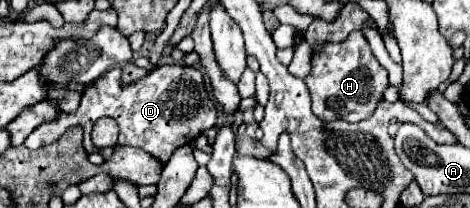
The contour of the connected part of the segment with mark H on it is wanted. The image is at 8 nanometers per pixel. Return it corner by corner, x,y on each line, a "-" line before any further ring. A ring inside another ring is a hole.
351,31
349,37
341,43
323,43
321,51
311,55
311,71
309,75
303,79
309,95
311,95
311,109
313,115
323,119
323,121
335,121
335,119
345,119
351,123
357,123
365,117
369,117
373,113
373,107
377,107
377,103
383,99
383,89
387,87
387,71
377,63
377,59
373,57
369,43
365,41
361,31

